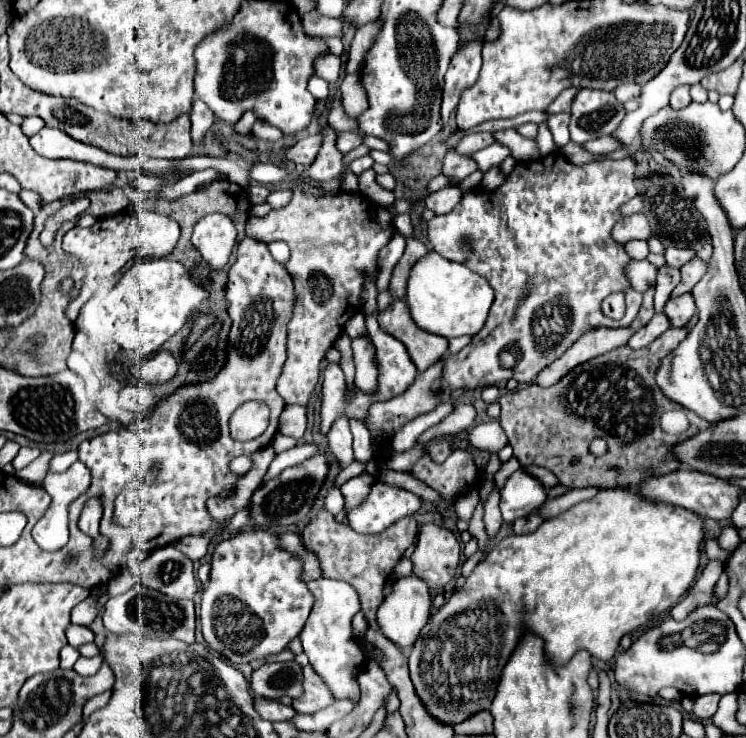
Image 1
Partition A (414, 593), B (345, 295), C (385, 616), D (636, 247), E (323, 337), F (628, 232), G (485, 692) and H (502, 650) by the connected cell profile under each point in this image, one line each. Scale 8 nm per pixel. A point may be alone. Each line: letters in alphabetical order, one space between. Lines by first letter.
A C
B E
D
F
G H

